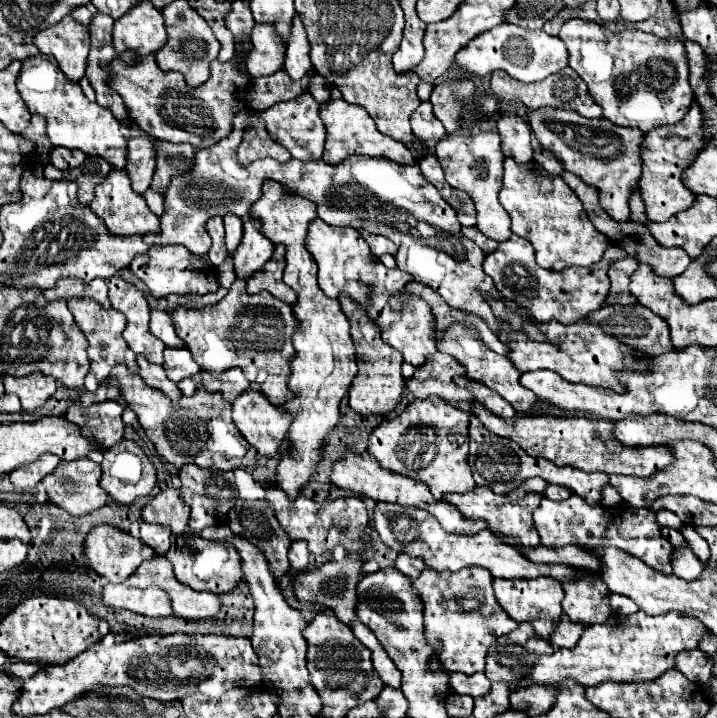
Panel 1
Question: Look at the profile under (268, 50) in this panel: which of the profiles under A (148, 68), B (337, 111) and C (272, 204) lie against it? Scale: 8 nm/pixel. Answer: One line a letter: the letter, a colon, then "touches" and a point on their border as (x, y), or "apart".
A: touches (247, 70)
B: apart
C: apart

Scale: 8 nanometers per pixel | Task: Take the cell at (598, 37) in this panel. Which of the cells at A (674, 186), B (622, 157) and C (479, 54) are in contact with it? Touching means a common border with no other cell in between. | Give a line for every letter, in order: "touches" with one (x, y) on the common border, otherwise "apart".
A: touches (675, 122)
B: touches (623, 125)
C: touches (566, 48)

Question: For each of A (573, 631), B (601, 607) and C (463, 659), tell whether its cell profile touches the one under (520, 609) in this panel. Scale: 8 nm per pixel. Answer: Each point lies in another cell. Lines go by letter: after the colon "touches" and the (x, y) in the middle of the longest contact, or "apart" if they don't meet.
A: touches (554, 627)
B: touches (563, 597)
C: touches (499, 603)

